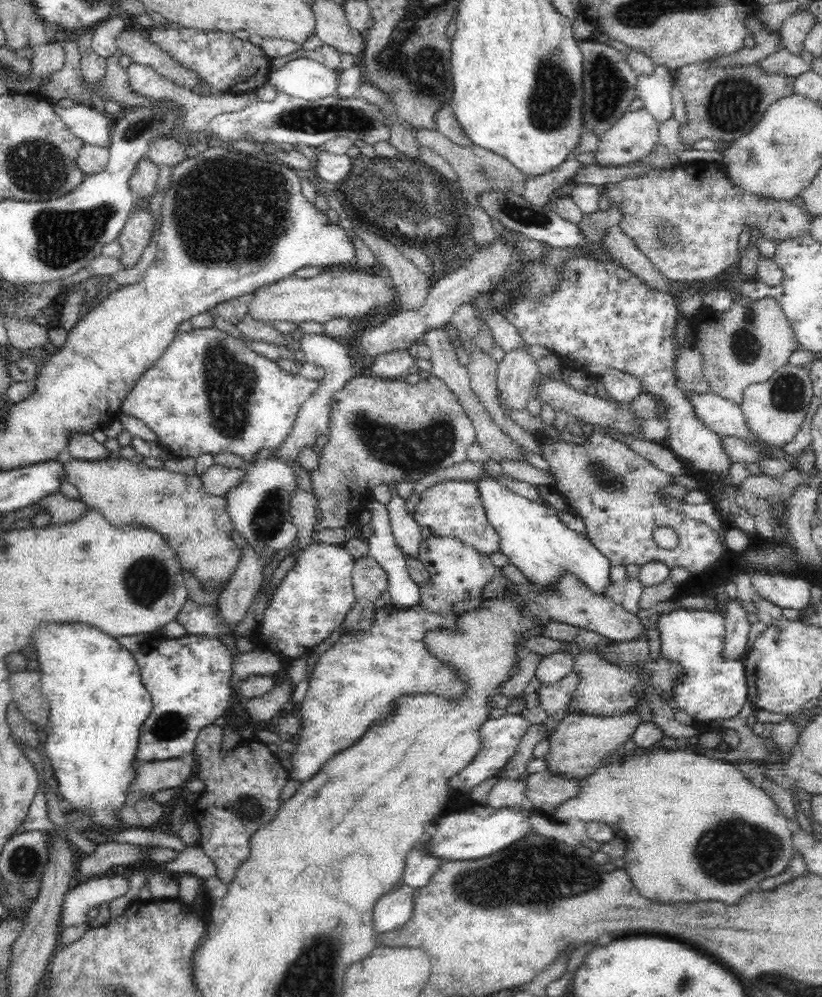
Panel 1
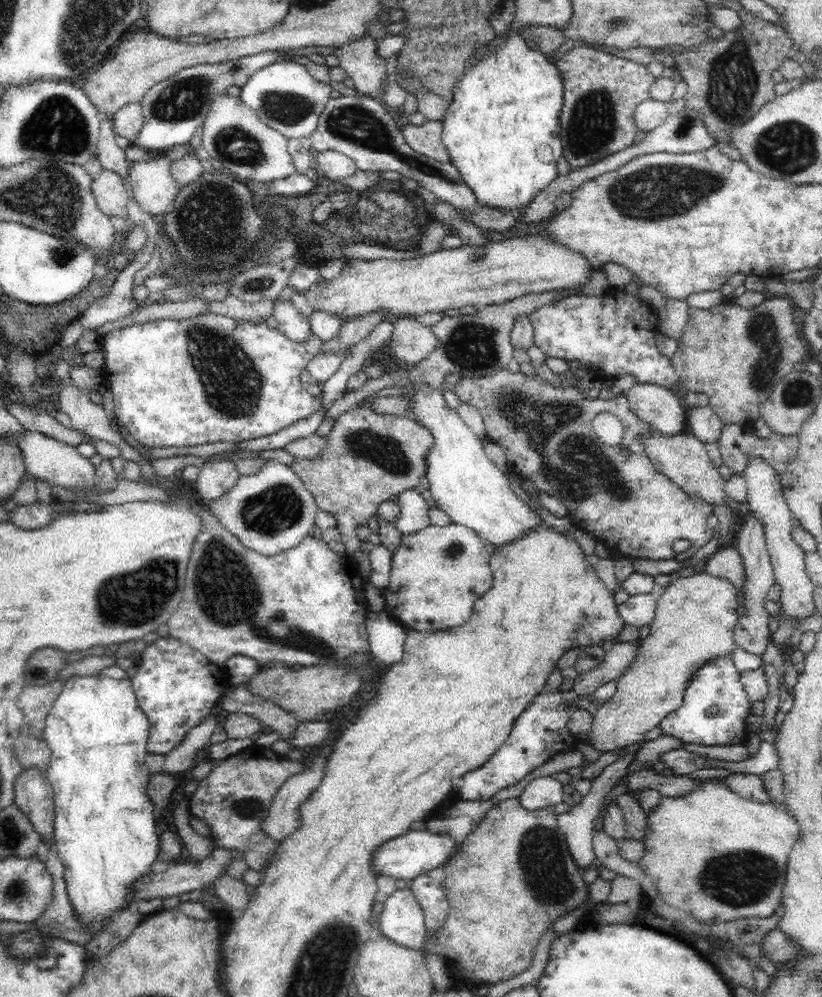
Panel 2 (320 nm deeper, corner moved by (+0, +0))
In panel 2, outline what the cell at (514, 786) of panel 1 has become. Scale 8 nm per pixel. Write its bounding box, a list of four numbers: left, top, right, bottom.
[519,776,563,810]

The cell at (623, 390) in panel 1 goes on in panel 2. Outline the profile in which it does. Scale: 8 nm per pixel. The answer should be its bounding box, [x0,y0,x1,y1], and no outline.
[625,383,687,438]

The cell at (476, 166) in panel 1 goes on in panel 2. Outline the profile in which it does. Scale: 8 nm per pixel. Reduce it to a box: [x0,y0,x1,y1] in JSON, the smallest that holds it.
[400,120,448,163]

